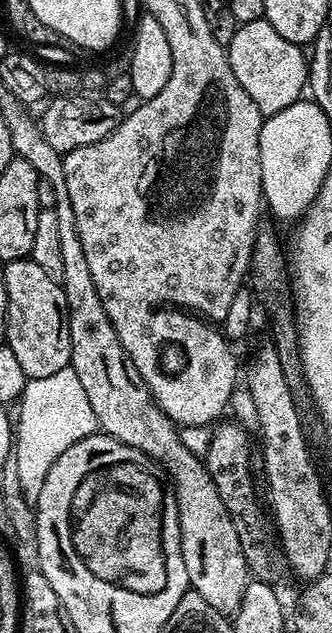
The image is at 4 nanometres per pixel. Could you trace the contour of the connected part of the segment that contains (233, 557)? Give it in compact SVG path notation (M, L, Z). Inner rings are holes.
M94 276L88 278L88 286L84 286L84 290L72 290L72 286L68 286L64 295L68 301L68 323L72 341L70 366L78 374L78 379L82 380L82 387L86 390L91 407L94 408L99 429L109 438L117 438L123 446L132 446L135 450L140 451L157 467L160 465L159 469L165 475L168 473L172 477L171 485L174 487L178 508L182 560L186 560L189 587L196 590L198 596L202 596L202 600L206 600L206 604L210 604L210 608L214 608L219 614L231 615L239 609L244 590L249 584L250 562L242 546L240 550L240 534L236 531L237 523L234 521L224 497L220 494L220 489L216 487L212 473L208 471L201 455L186 448L180 439L177 425L160 411L156 399L148 391L148 385L142 380L138 368L134 368L126 348L122 348L122 340L118 340L118 332L114 332L114 324L110 324L110 316L106 316L106 308L102 308L98 288L94 288Z

